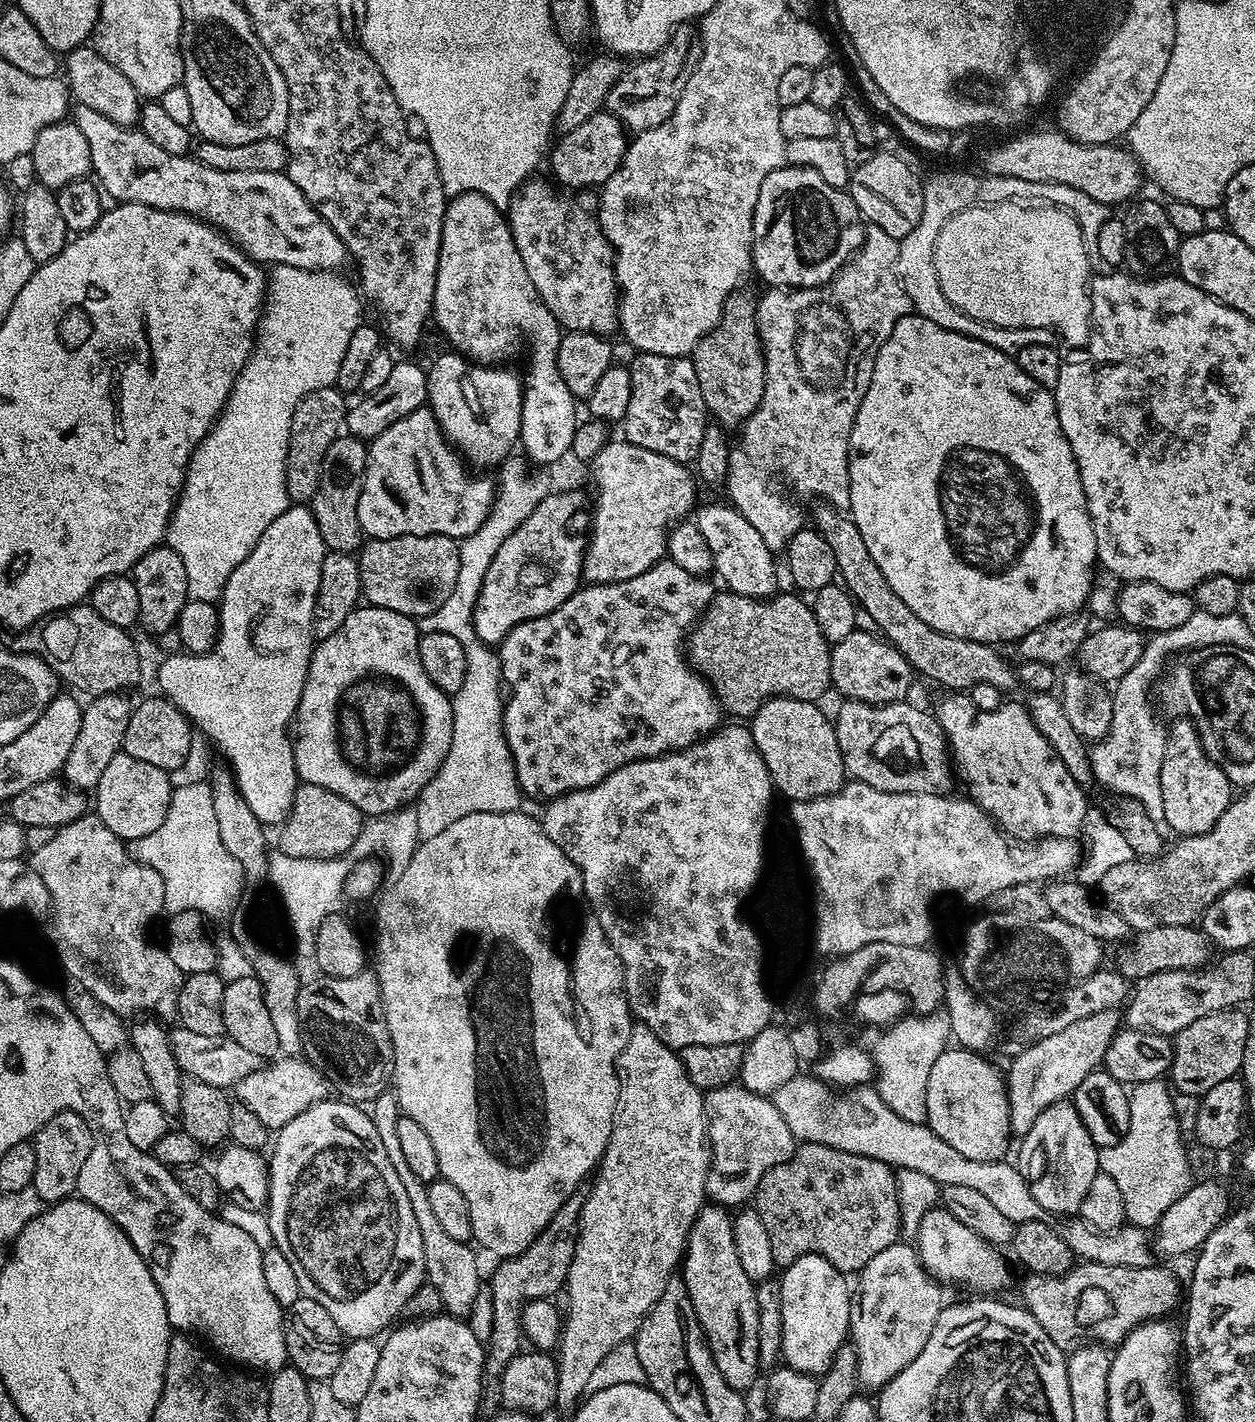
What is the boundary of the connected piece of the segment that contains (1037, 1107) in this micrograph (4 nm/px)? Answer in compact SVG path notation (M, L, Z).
M1117 1009L1102 1010L1078 1022L1070 1022L1062 1030L1041 1040L1011 1057L1012 1065L1006 1068L1008 1085L1008 1113L1010 1126L1017 1137L1023 1138L1035 1119L1052 1103L1067 1101L1086 1074L1097 1071L1104 1063L1104 1055L1113 1038L1122 1028L1122 1016Z

